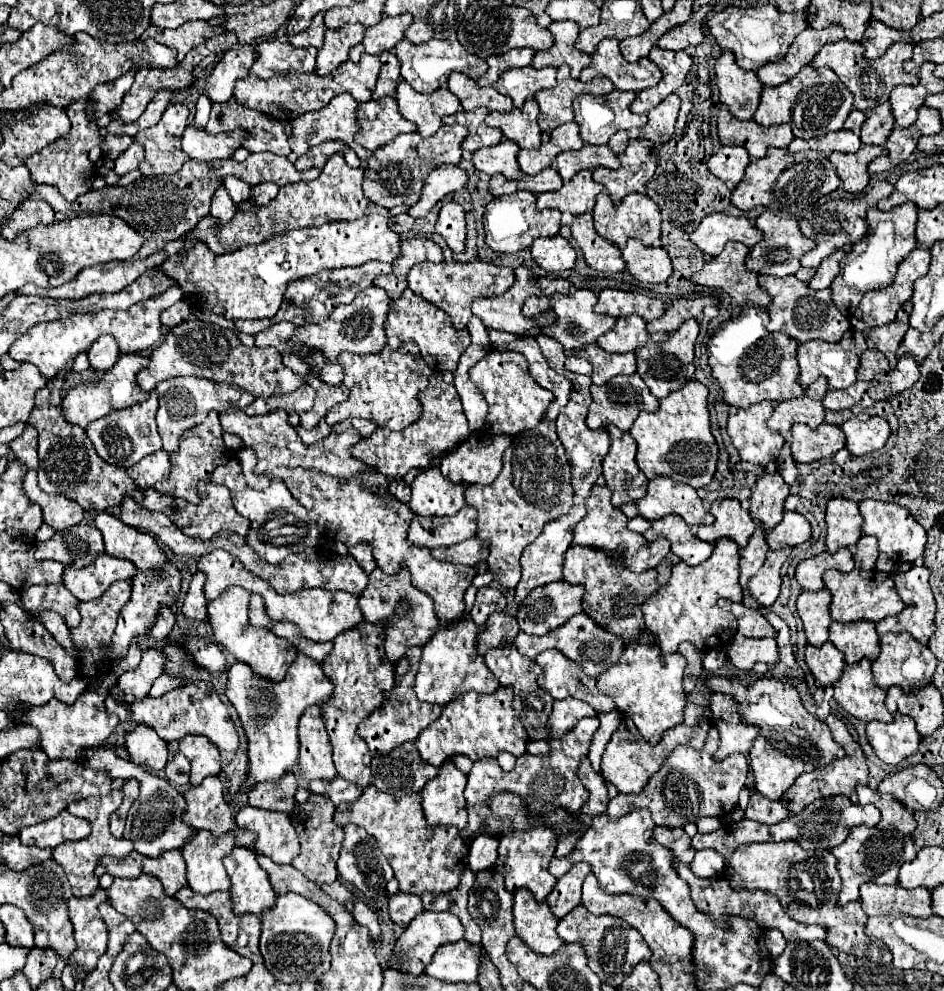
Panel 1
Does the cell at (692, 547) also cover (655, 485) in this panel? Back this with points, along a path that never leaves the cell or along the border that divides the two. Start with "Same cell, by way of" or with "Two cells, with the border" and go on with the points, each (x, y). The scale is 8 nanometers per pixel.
Two cells, with the border (653, 522), (663, 519), (666, 515), (676, 514), (683, 517), (684, 521), (694, 528)

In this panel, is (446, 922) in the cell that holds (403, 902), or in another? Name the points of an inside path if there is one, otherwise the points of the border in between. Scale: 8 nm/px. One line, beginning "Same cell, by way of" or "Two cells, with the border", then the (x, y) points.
Two cells, with the border (404, 928), (406, 928), (416, 918), (416, 915), (419, 915), (420, 913), (423, 913), (425, 911)

